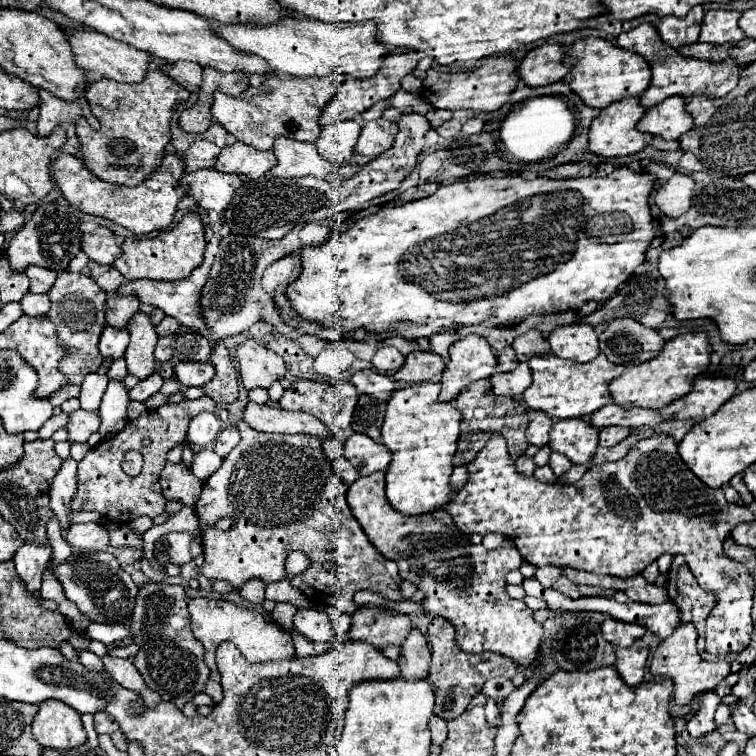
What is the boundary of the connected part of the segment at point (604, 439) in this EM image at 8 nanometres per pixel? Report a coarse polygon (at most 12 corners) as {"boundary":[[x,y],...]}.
{"boundary":[[601,427],[599,445],[613,447],[623,441],[631,429]]}

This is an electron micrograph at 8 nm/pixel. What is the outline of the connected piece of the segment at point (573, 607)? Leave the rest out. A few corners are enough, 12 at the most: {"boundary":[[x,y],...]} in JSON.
{"boundary":[[537,579],[525,593],[549,609],[603,611],[625,623],[639,623],[661,639],[681,621],[677,605],[617,603],[607,597],[569,599]]}

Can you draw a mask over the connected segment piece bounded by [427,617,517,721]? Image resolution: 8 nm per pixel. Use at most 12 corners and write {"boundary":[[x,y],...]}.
{"boundary":[[431,621],[435,713],[451,721],[489,677],[511,679],[505,655],[461,651],[453,625]]}

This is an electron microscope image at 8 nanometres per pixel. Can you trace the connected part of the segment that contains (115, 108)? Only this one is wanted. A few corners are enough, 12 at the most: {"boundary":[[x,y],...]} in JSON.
{"boundary":[[163,71],[93,81],[97,131],[77,121],[85,165],[134,187],[161,165],[173,105]]}

